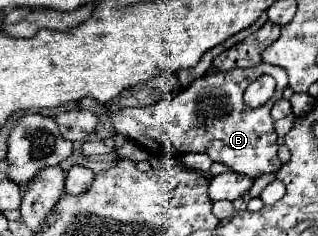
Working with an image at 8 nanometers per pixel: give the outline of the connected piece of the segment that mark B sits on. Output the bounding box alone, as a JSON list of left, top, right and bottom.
[113,63,287,179]

